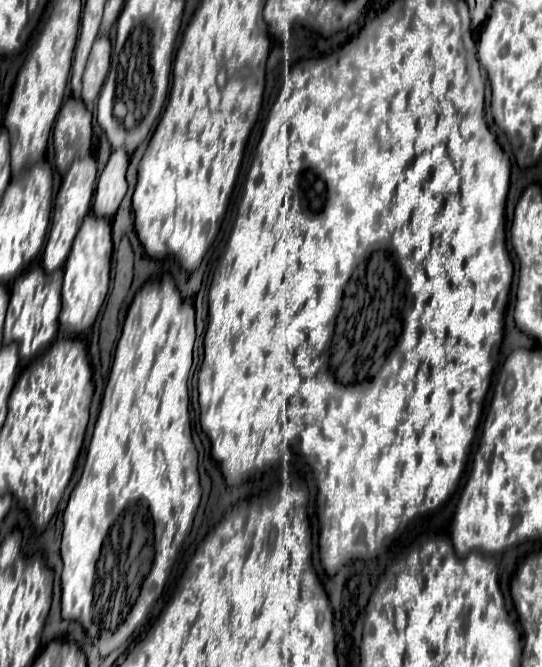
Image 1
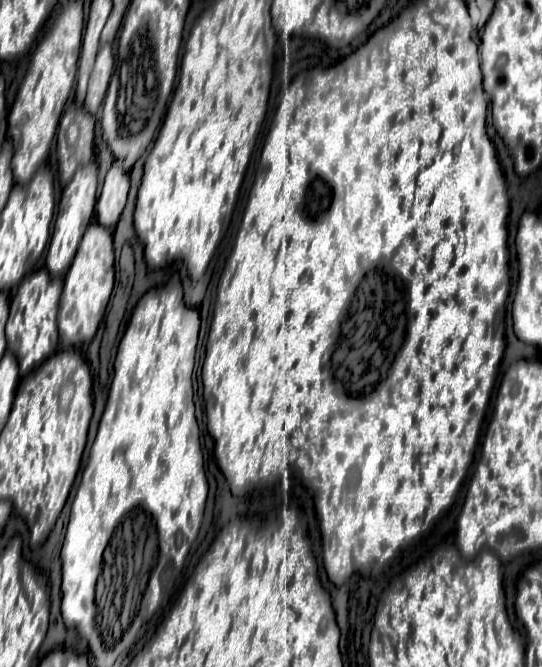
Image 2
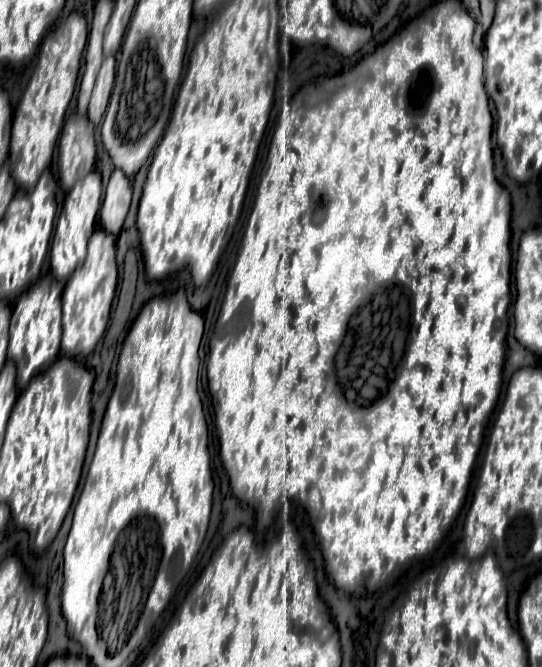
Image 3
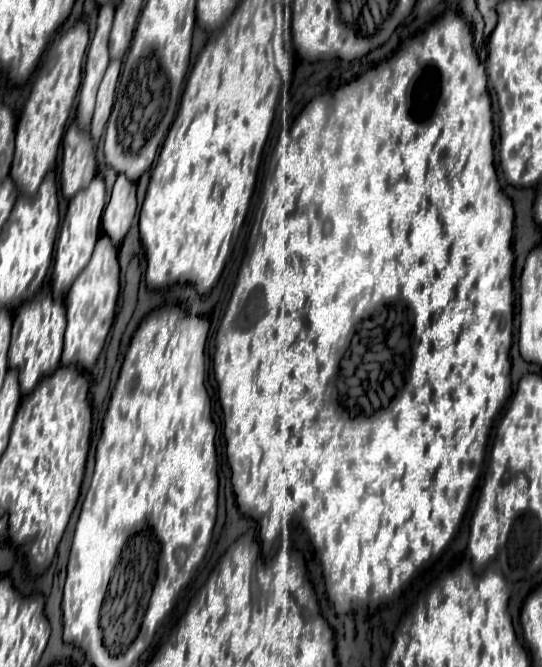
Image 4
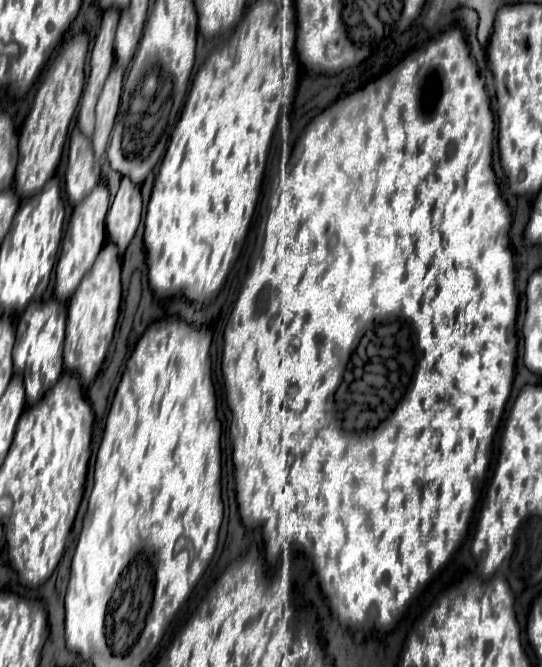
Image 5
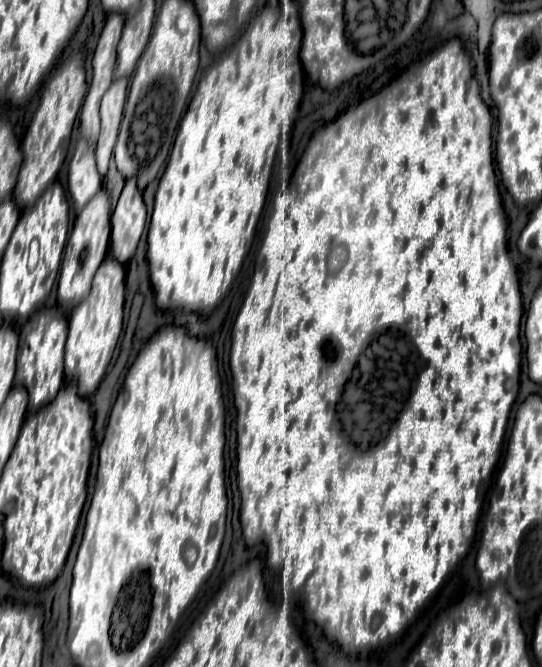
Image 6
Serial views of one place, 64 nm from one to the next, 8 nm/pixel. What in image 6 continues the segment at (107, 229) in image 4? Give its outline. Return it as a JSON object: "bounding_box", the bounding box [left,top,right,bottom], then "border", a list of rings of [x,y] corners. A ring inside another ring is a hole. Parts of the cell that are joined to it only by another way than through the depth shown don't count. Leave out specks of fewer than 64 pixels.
{"bounding_box":[110,180,146,264],"border":[[[126,180],[110,224],[110,252],[120,264],[126,264],[132,258],[146,224],[146,206],[142,202],[142,192],[138,190],[136,180]]]}

